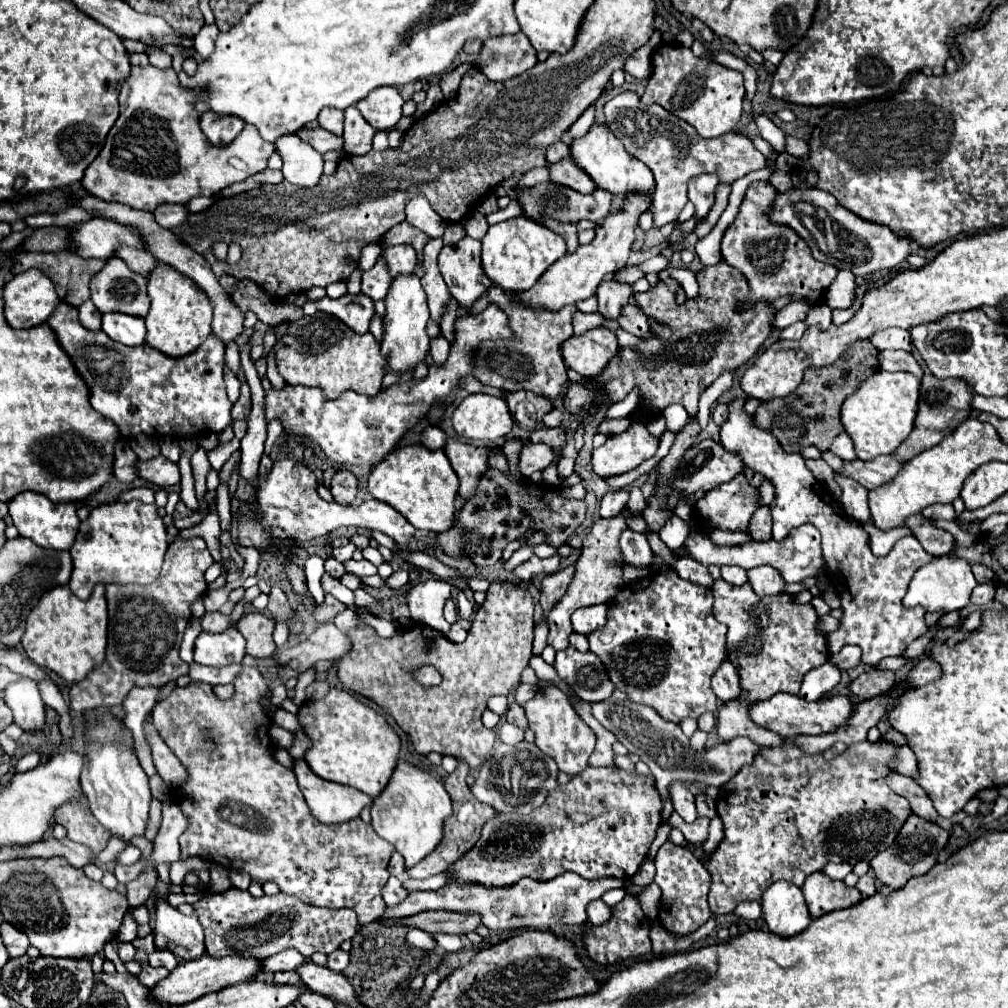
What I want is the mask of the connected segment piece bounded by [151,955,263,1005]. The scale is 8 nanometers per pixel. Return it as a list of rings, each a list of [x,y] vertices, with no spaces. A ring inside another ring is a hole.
[[[203,955],[201,959],[181,961],[177,965],[177,969],[171,971],[171,975],[165,979],[165,983],[157,983],[157,987],[151,989],[151,995],[161,1003],[185,1005],[185,1003],[191,1003],[191,1001],[207,995],[207,993],[215,993],[215,991],[221,991],[229,985],[255,979],[257,973],[261,971],[261,963],[263,961],[259,961],[259,959],[245,959],[243,955],[229,955],[225,959],[213,959],[209,955]]]

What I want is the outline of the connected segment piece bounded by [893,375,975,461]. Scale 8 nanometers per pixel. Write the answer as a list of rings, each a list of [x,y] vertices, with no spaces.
[[[925,375],[921,381],[921,397],[919,397],[919,413],[915,419],[915,429],[911,431],[909,439],[901,443],[901,447],[897,447],[893,455],[901,461],[909,461],[915,455],[919,455],[921,451],[931,449],[933,445],[941,443],[957,425],[961,425],[965,419],[971,417],[973,397],[975,397],[973,391],[969,391],[969,387],[961,383],[961,379],[943,379],[941,381],[933,375]]]

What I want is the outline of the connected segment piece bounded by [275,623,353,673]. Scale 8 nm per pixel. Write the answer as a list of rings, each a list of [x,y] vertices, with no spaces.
[[[323,623],[299,645],[281,649],[275,653],[275,657],[297,673],[303,673],[321,659],[337,661],[345,657],[351,647],[351,639],[345,633],[341,633],[333,623]]]

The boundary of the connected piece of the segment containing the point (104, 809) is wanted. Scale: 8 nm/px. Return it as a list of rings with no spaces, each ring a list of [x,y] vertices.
[[[103,715],[97,721],[87,723],[85,737],[87,761],[81,773],[81,787],[89,799],[89,809],[113,837],[131,843],[133,837],[145,833],[149,821],[149,805],[153,799],[149,777],[133,755],[131,731],[113,715]]]

